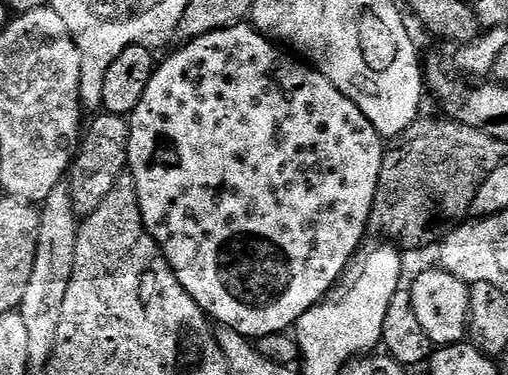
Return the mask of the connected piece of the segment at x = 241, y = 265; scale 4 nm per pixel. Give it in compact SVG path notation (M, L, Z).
M250 24L214 30L175 49L179 50L156 65L149 88L145 88L145 96L141 96L141 104L137 104L135 111L129 115L131 131L127 164L137 188L145 228L169 260L177 280L181 280L189 296L193 296L208 318L220 327L244 334L252 340L290 331L306 310L326 298L356 257L363 237L369 234L385 139L379 135L377 128L373 128L373 124L369 124L369 120L365 120L365 112L361 112L349 96L333 88L333 84L329 84L319 70L292 56Z

